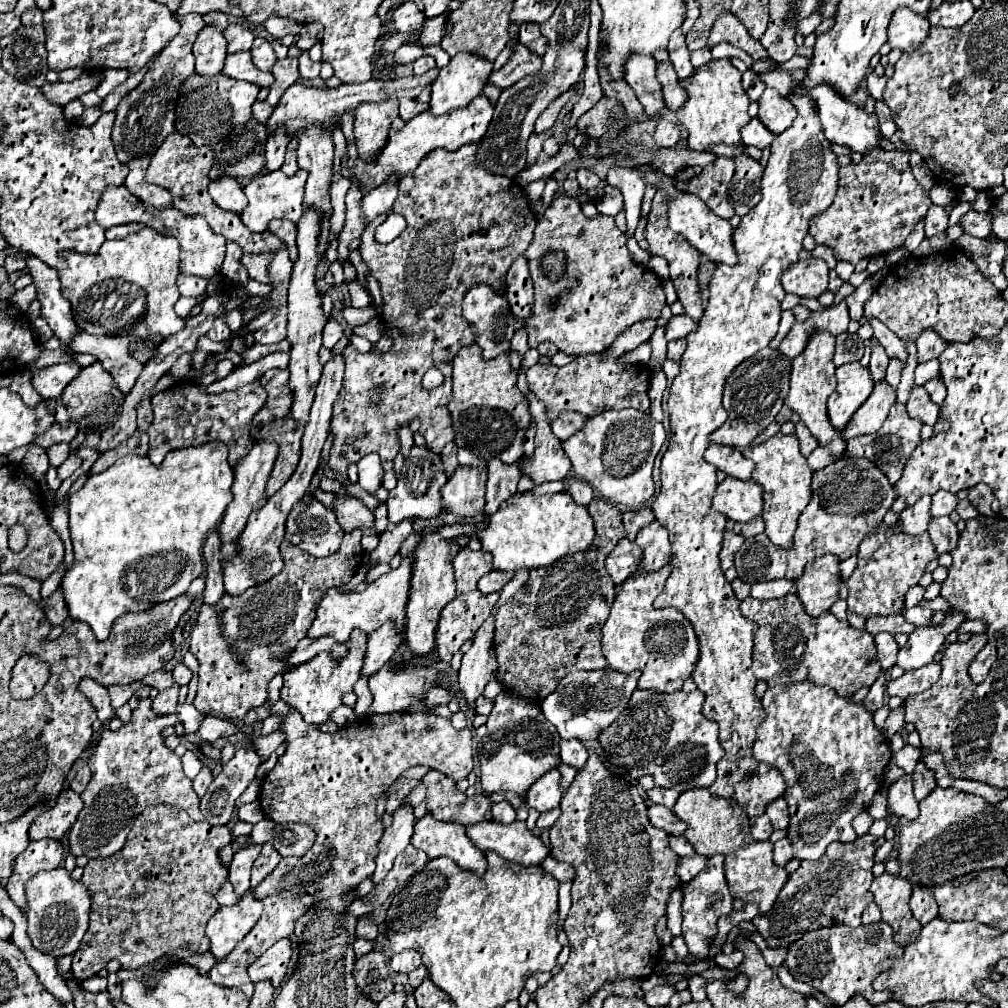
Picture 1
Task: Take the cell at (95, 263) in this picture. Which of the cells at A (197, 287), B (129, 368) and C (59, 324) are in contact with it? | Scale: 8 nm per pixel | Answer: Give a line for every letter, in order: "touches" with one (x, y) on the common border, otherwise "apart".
A: touches (176, 285)
B: touches (103, 334)
C: touches (68, 301)

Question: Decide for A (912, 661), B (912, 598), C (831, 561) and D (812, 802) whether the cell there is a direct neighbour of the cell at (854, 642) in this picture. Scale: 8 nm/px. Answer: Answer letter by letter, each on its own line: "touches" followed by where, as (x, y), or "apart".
A: apart
B: apart
C: touches (804, 608)
D: touches (813, 683)

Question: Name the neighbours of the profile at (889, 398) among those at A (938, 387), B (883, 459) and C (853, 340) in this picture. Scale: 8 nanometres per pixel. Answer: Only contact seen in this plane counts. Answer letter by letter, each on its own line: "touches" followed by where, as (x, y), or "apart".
A: apart
B: touches (877, 429)
C: apart

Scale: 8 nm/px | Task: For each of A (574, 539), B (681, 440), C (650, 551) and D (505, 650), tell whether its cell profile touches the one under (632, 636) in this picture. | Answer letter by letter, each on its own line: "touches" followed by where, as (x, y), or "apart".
A: apart
B: touches (682, 613)
C: touches (651, 571)
D: touches (602, 628)

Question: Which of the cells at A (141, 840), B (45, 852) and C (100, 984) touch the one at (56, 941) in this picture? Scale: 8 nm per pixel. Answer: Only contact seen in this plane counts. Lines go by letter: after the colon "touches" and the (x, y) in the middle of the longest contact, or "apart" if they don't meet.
A: touches (89, 914)
B: touches (29, 879)
C: apart

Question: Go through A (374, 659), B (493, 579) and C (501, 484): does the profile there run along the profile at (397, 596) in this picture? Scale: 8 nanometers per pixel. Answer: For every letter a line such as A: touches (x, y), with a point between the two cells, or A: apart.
A: touches (386, 622)
B: apart
C: apart

